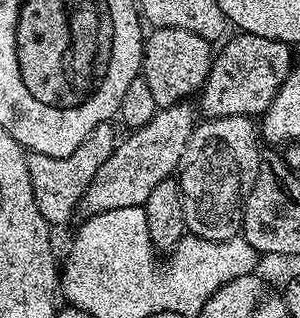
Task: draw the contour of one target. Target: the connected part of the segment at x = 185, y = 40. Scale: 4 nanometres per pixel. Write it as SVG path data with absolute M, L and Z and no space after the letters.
M154 29L151 34L151 37L149 34L145 38L142 46L142 72L140 75L146 80L148 87L151 88L152 95L156 98L159 109L181 105L187 99L190 99L193 93L195 96L208 79L210 65L215 58L211 42L204 40L200 35L196 35L192 31L184 31L183 29Z

